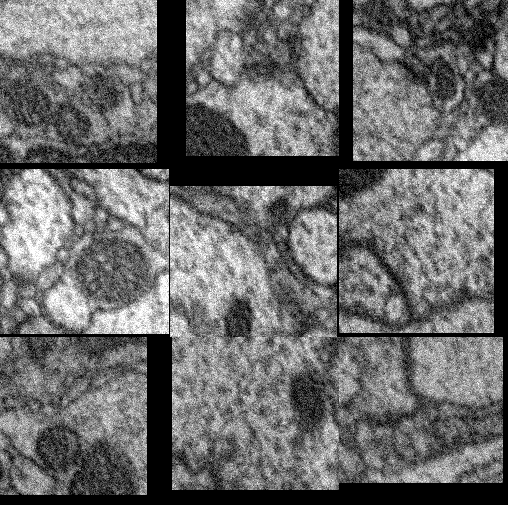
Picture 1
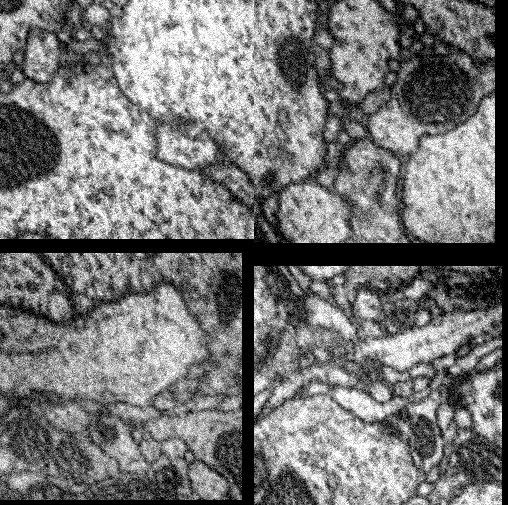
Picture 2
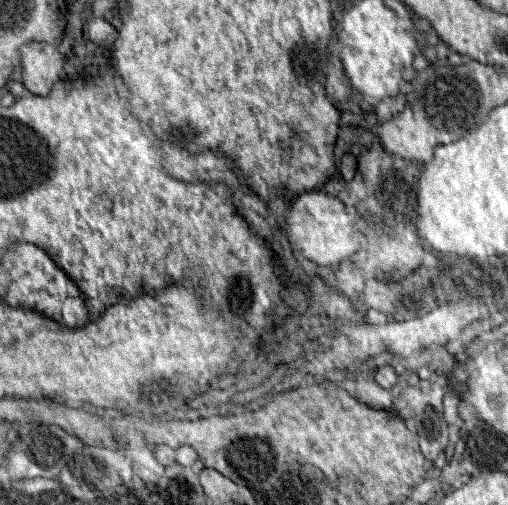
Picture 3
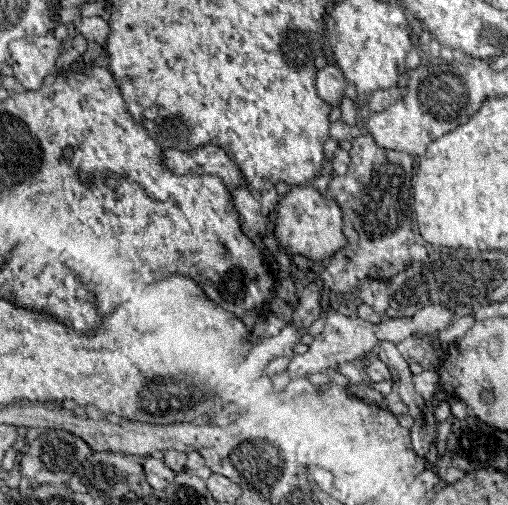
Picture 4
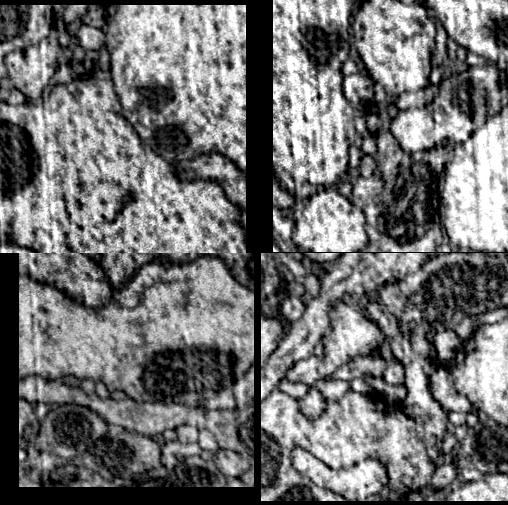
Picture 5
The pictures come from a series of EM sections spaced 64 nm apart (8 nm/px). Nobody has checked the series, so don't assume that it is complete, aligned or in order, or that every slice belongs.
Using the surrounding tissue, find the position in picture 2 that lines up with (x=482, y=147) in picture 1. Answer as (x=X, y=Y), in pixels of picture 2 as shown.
(x=462, y=504)

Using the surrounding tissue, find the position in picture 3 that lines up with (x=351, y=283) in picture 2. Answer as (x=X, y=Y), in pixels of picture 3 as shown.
(x=357, y=270)

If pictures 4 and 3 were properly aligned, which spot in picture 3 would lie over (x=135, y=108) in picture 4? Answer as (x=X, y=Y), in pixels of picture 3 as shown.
(x=143, y=113)

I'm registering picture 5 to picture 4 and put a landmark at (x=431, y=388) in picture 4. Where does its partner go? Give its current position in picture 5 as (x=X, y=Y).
(x=445, y=389)

